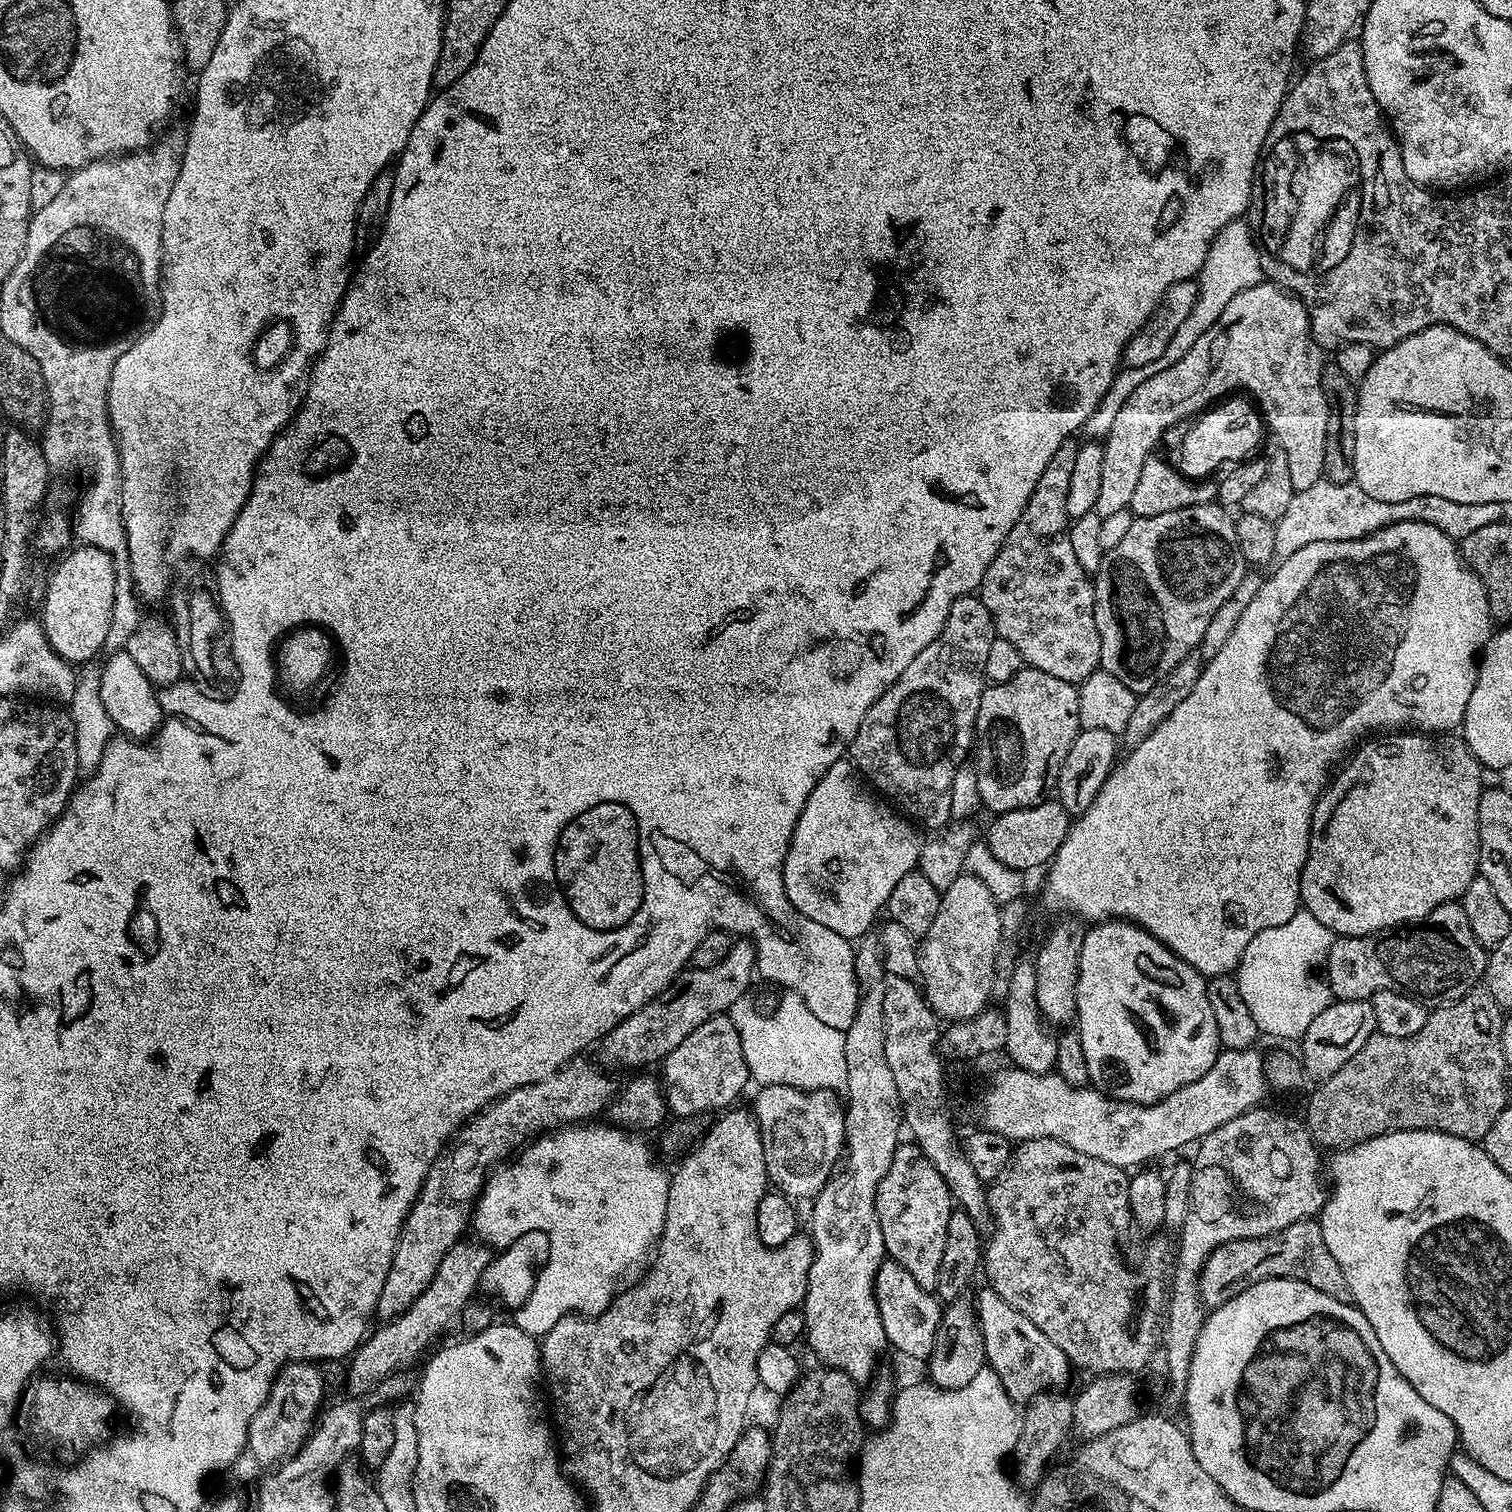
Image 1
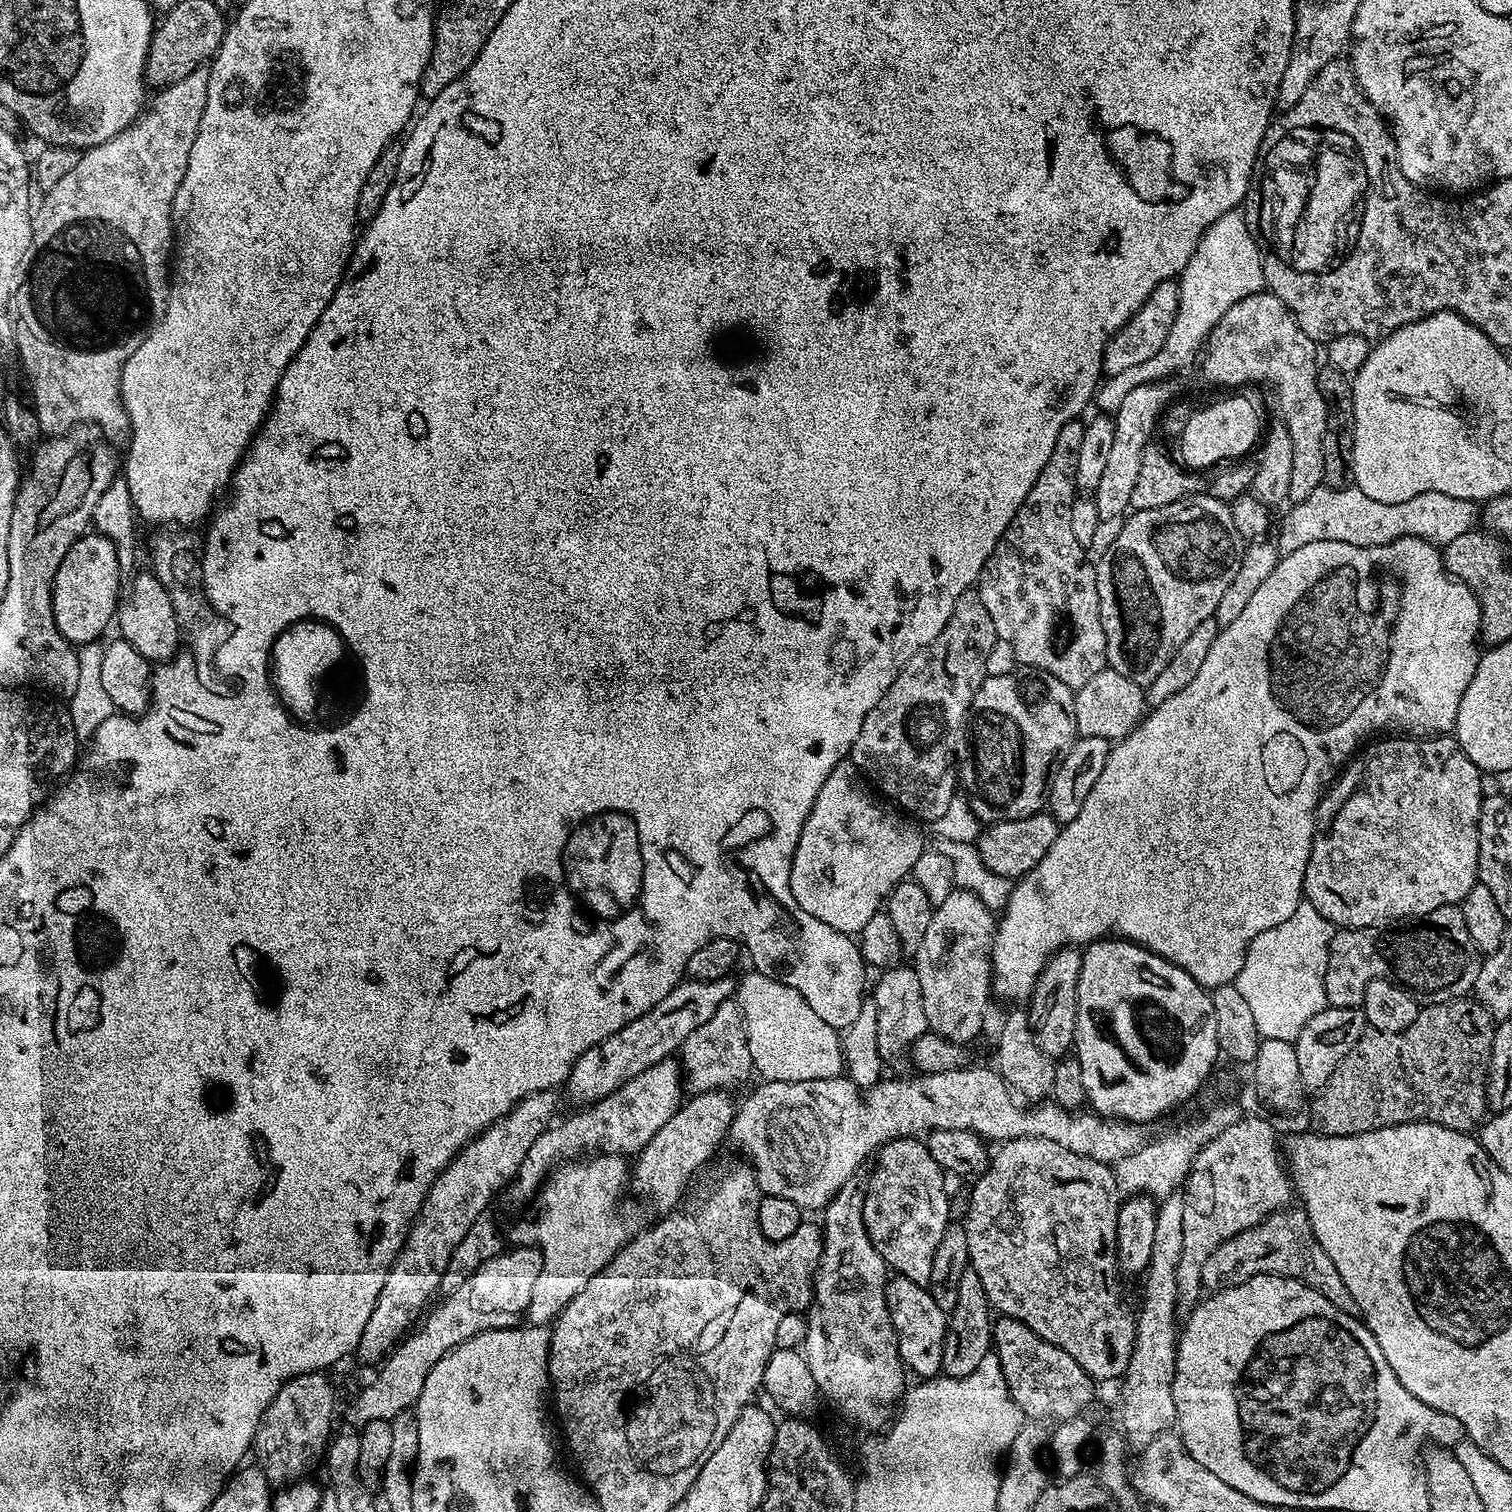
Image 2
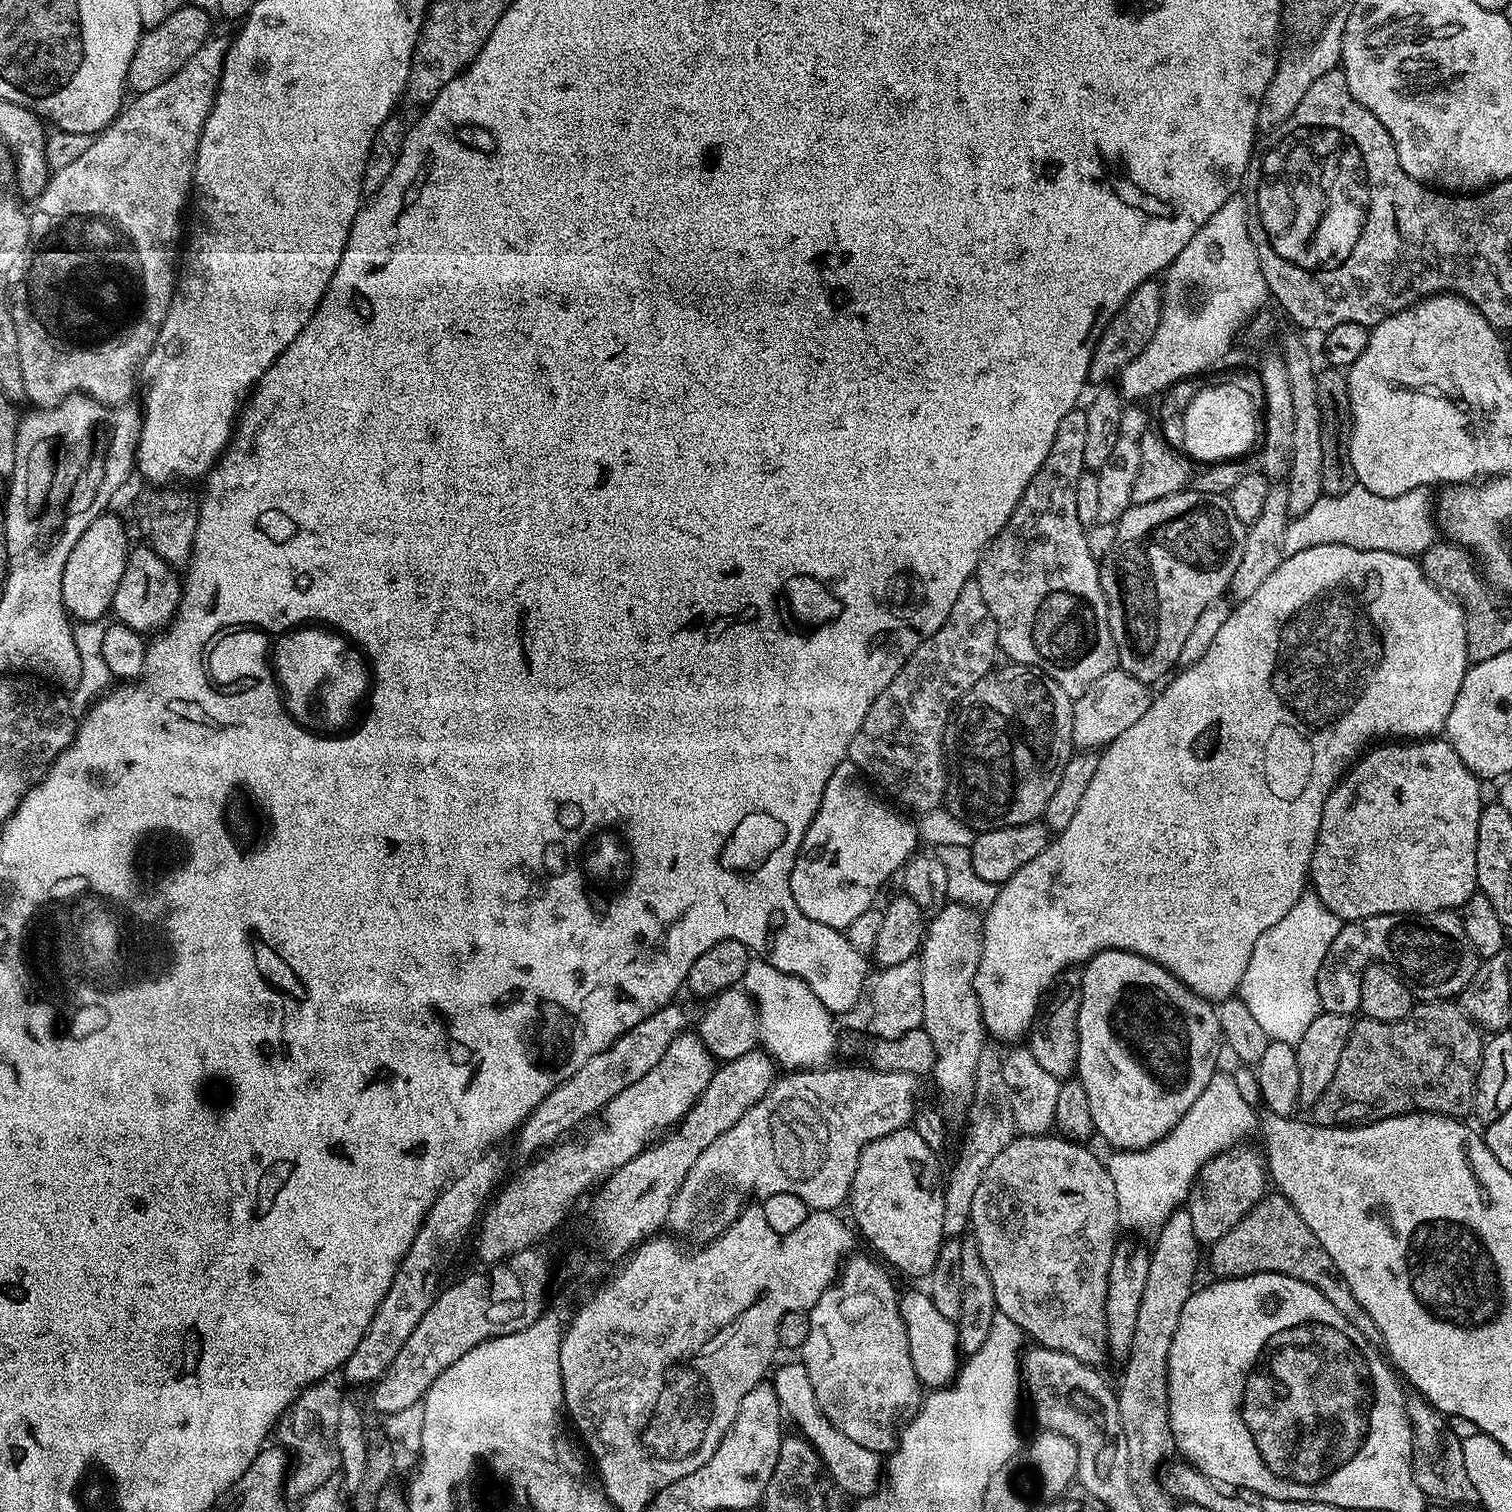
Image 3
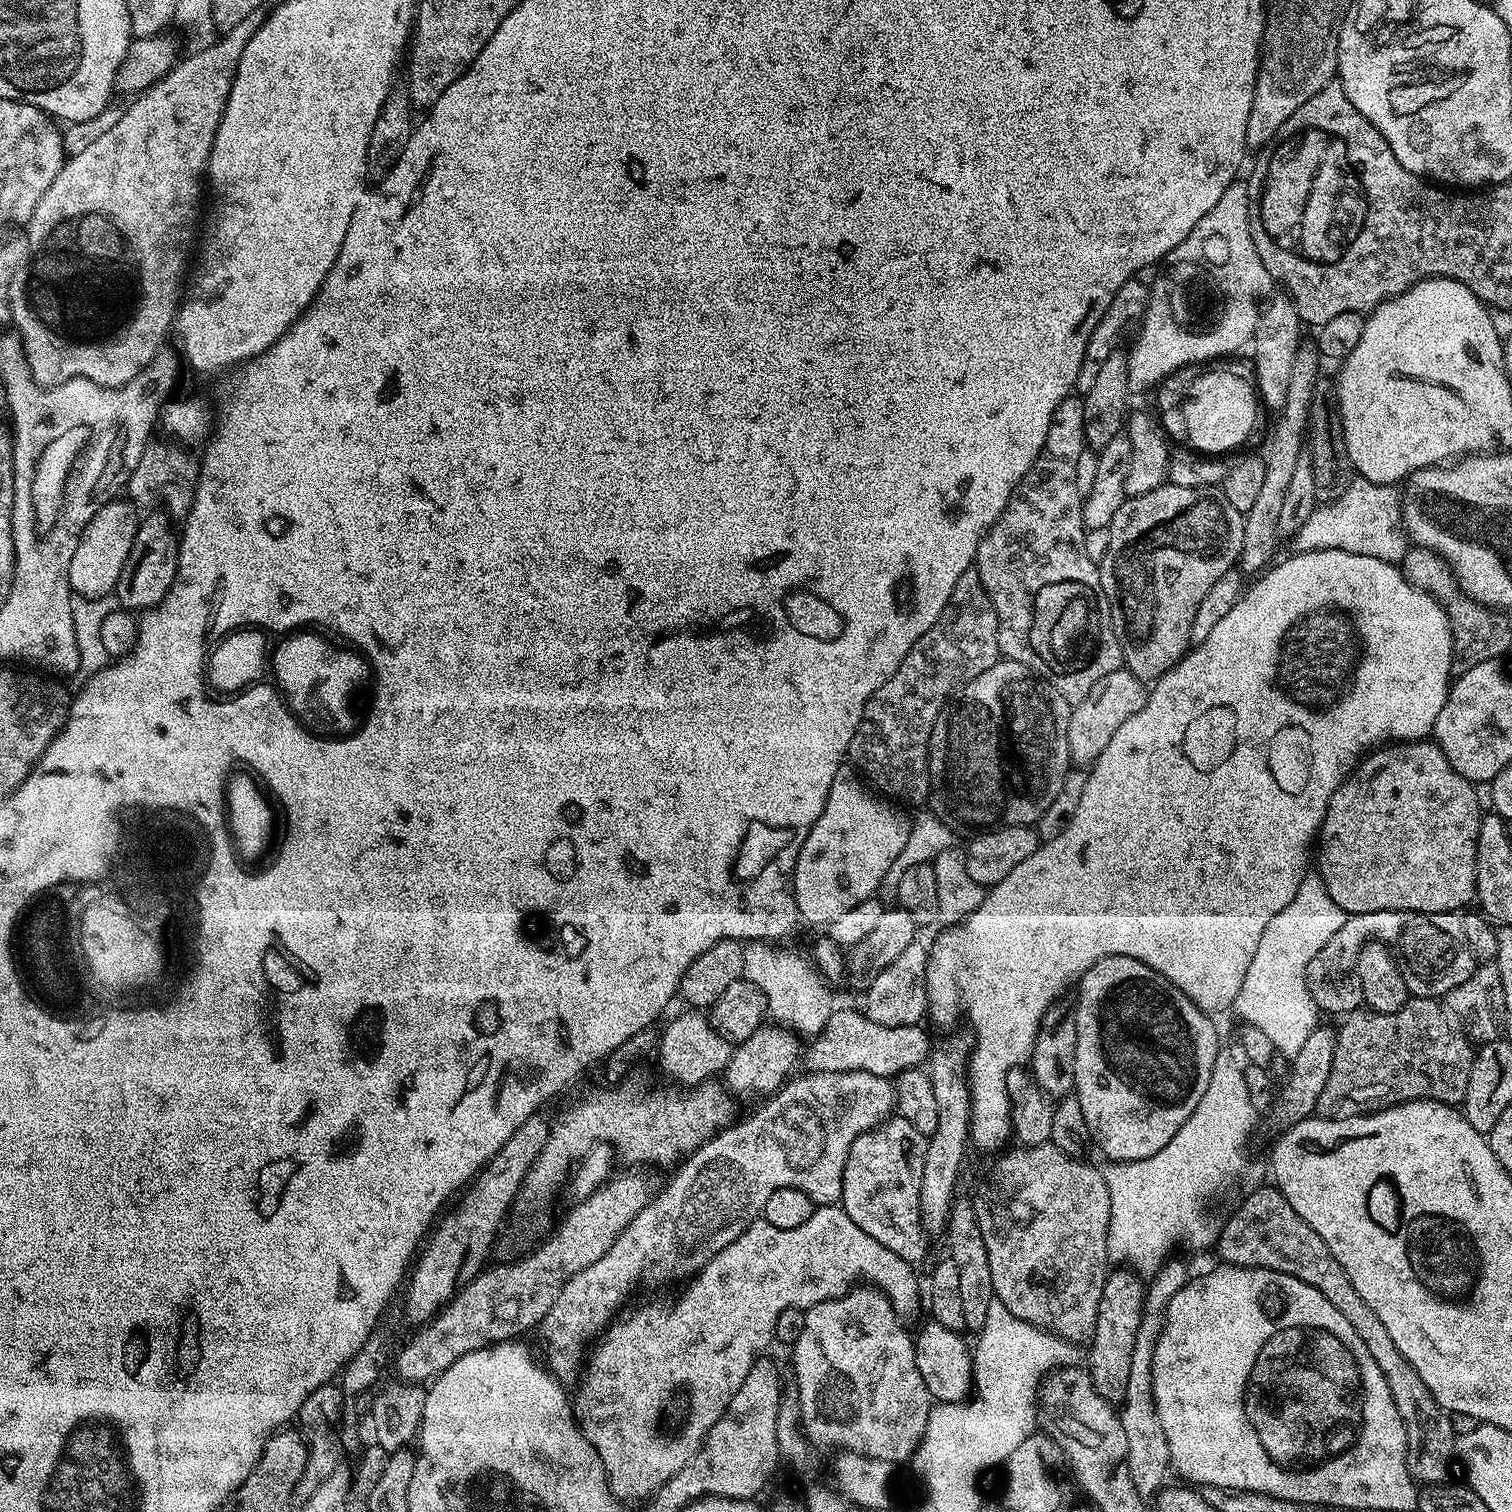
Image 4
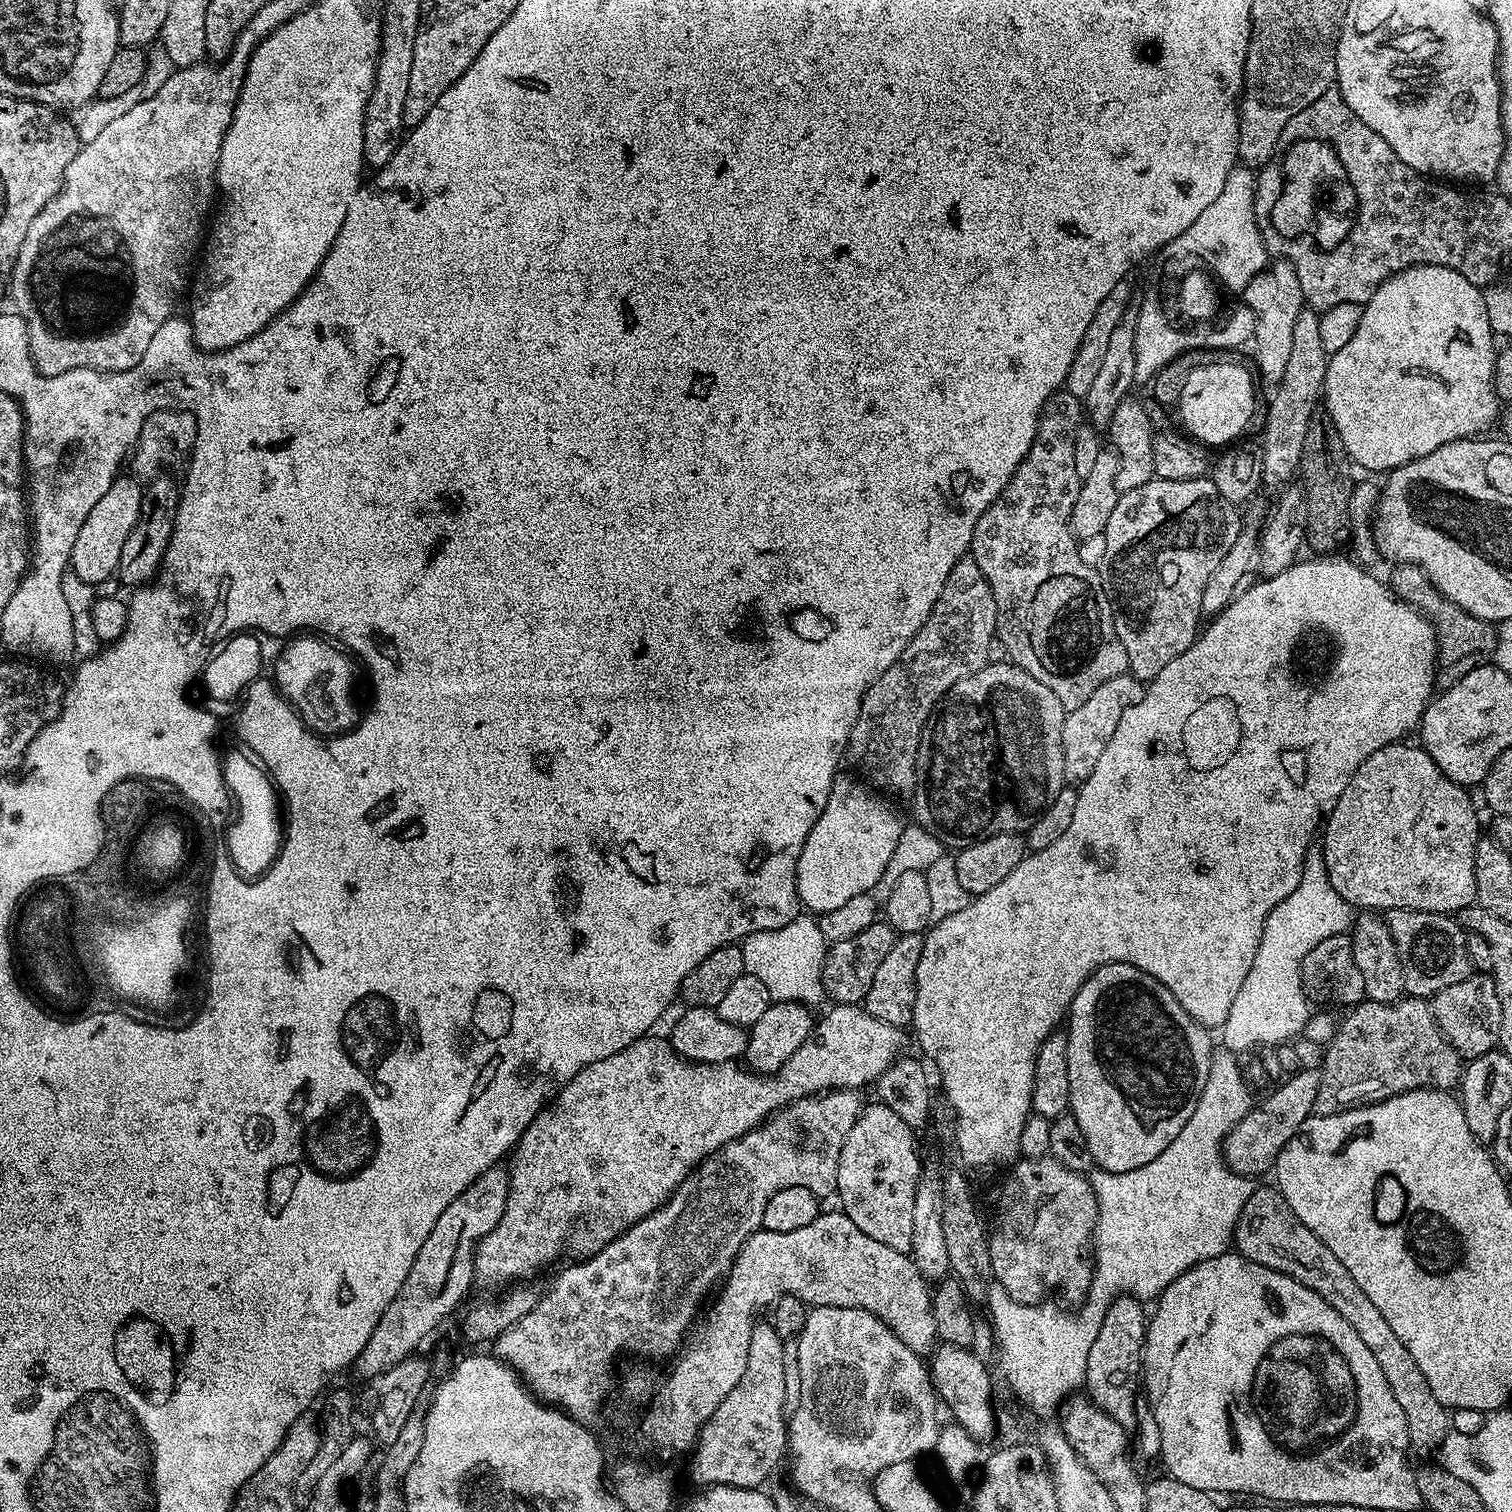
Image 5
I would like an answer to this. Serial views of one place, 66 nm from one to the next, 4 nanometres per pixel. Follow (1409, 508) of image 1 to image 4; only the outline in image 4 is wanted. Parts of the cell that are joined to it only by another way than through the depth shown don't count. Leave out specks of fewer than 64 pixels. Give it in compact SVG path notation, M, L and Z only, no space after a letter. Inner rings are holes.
M1355 475L1339 499L1317 505L1302 529L1292 537L1292 543L1295 553L1334 548L1399 563L1410 547L1403 529L1401 493L1395 485L1372 483L1362 475Z

